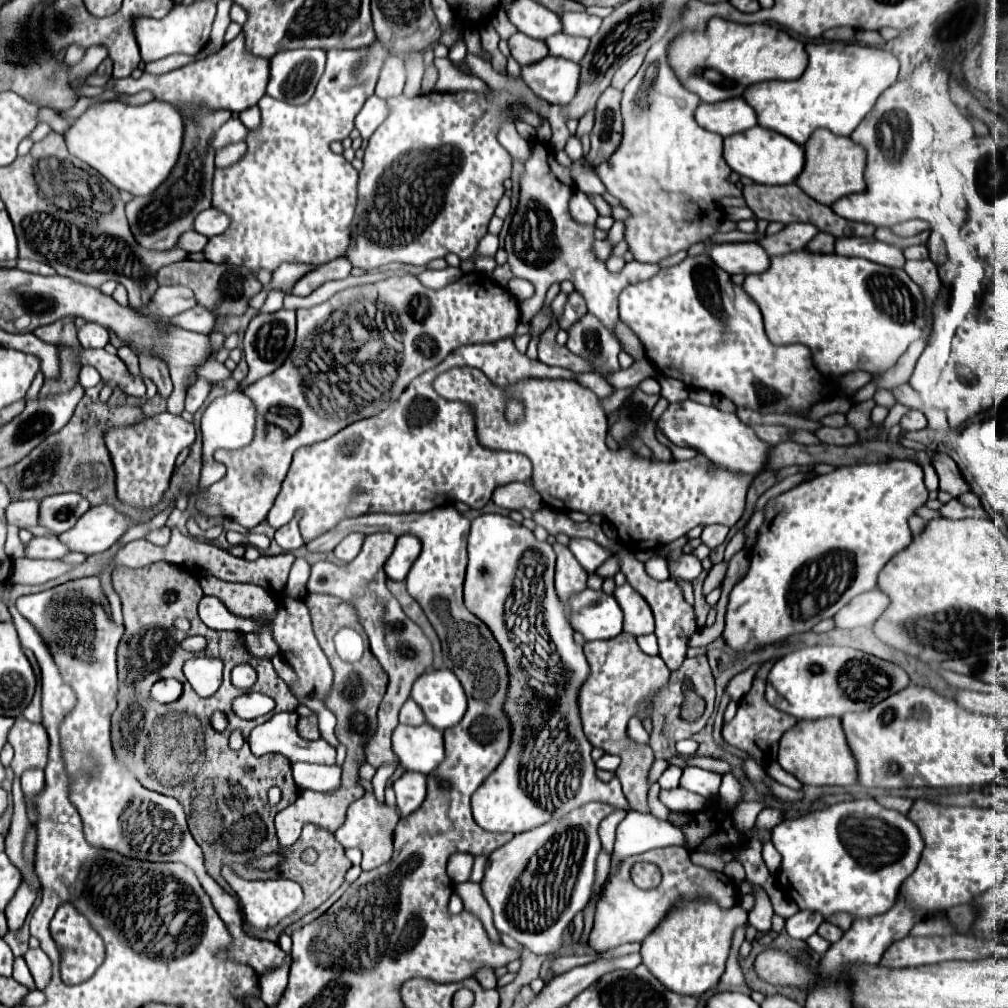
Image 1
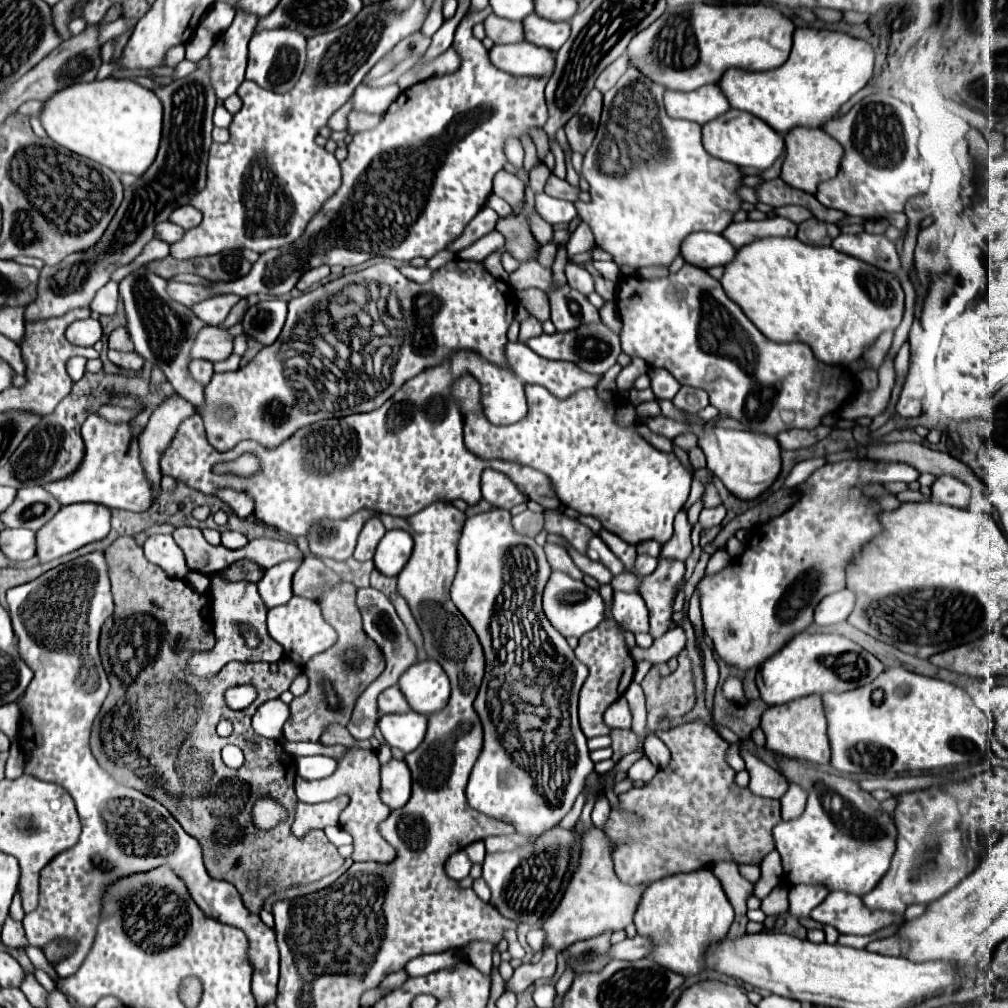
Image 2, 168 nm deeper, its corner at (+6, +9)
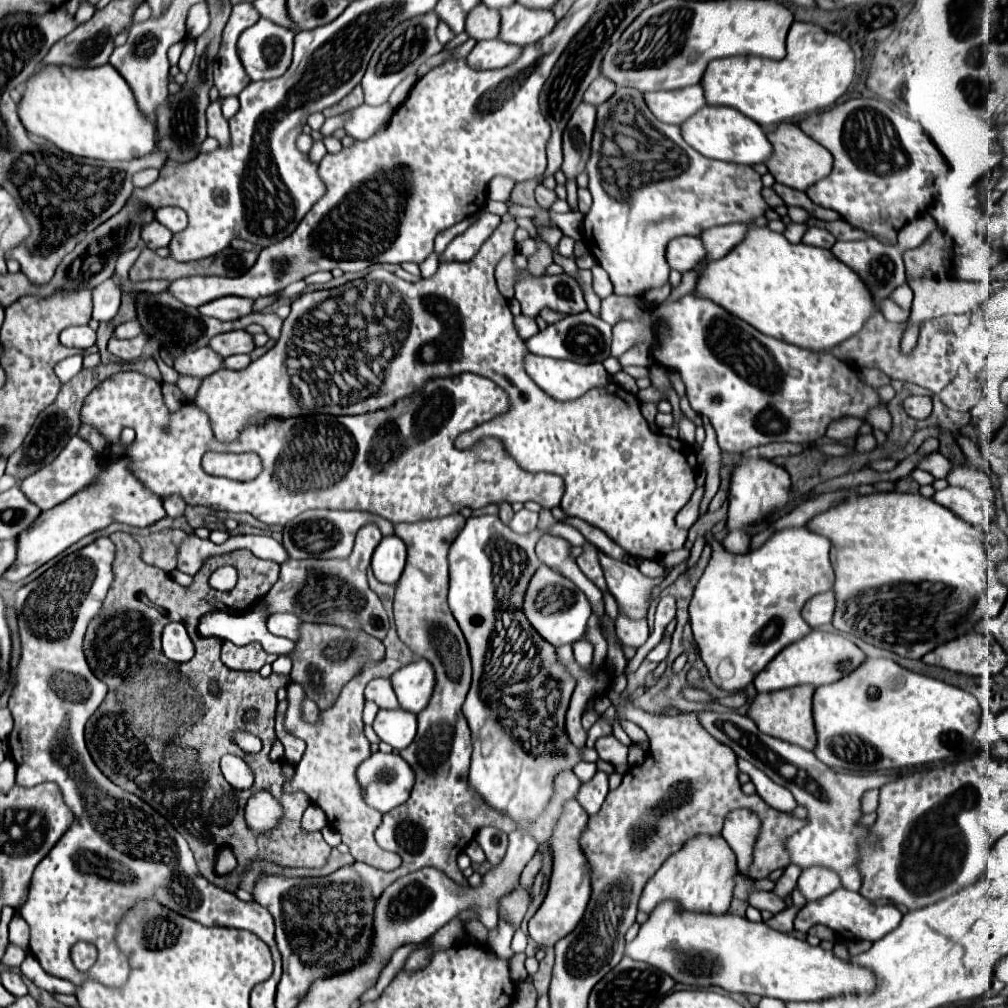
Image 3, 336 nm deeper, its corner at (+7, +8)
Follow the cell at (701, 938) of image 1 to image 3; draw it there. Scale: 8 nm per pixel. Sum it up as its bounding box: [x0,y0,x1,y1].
[638,835,736,913]

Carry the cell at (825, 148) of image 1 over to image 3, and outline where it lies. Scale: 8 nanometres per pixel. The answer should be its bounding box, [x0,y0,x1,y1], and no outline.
[766,123,832,191]

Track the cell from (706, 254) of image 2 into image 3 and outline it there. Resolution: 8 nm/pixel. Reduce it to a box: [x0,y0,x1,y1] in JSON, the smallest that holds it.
[666,237,704,273]

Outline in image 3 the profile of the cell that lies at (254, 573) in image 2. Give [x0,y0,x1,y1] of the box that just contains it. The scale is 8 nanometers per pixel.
[84,533,330,891]

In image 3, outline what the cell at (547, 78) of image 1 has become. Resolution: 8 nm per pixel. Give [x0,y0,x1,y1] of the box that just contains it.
[466,39,520,69]

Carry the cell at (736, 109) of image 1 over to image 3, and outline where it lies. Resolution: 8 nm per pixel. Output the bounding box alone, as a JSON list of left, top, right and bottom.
[644,85,706,125]

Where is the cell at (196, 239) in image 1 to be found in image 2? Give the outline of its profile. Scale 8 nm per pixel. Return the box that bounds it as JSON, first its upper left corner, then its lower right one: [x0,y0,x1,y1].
[155,222,185,244]

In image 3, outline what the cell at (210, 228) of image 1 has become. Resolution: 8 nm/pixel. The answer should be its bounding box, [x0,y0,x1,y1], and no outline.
[154,207,188,235]

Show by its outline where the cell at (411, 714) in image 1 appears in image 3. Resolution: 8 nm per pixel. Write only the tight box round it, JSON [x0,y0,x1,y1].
[366,677,398,709]

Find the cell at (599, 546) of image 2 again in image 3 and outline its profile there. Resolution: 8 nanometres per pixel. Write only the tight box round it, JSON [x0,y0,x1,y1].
[600,553,660,619]

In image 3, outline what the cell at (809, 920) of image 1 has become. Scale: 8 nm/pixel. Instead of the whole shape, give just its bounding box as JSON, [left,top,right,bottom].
[798,865,842,901]

